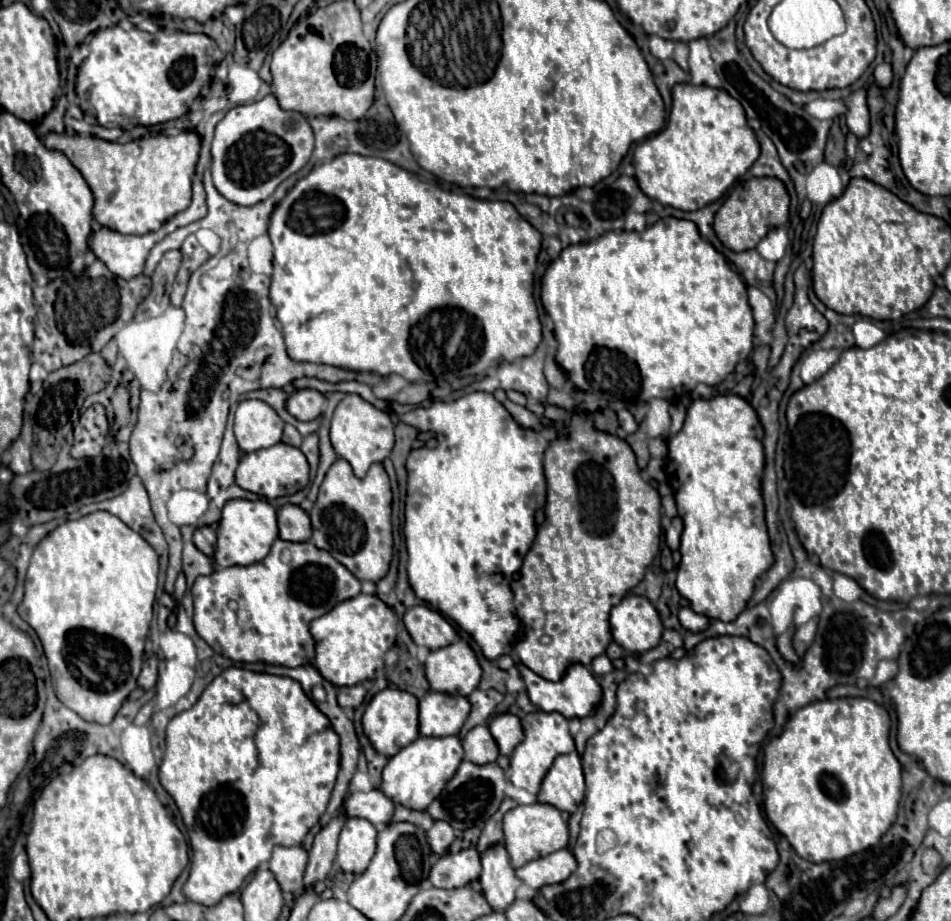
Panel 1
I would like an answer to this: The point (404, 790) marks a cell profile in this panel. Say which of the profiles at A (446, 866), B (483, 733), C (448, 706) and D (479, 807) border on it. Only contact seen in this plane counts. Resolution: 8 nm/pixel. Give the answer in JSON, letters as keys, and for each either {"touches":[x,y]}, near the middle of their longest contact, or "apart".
{"A":"apart","B":{"touches":[462,748]},"C":{"touches":[438,737]},"D":{"touches":[445,786]}}

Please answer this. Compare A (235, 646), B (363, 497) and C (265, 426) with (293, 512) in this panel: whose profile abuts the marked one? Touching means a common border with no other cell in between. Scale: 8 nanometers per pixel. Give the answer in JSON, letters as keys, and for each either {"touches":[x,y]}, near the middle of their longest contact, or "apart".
{"A":{"touches":[292,541]},"B":{"touches":[311,526]},"C":"apart"}

